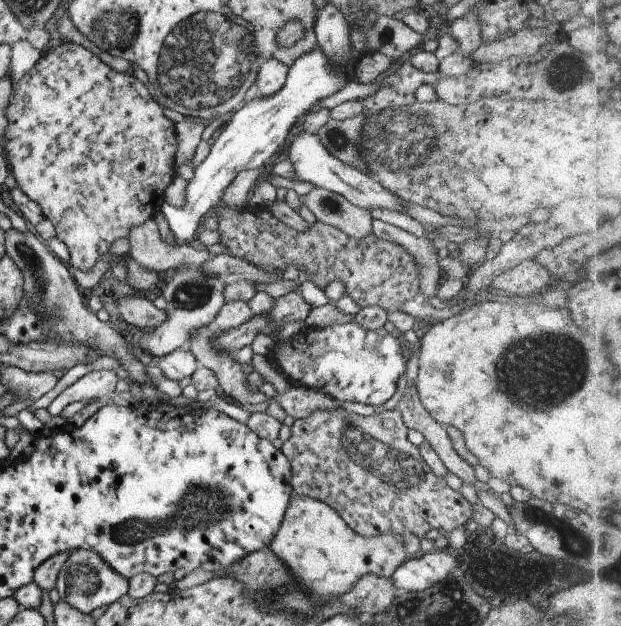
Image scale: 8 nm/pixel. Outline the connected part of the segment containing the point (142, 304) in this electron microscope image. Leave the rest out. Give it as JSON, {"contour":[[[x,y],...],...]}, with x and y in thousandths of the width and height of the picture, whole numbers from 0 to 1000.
{"contour":[[[192,474],[187,481],[192,506],[217,522],[256,522],[266,513],[266,497],[232,474]]]}

